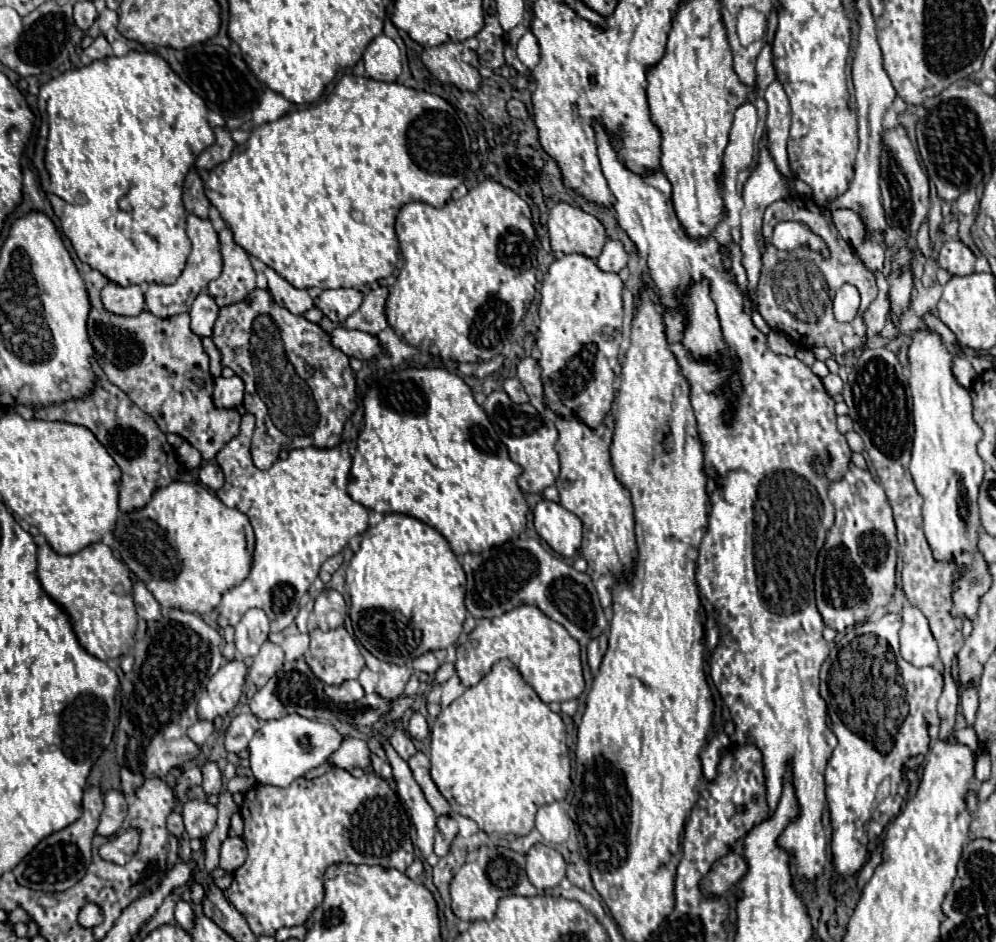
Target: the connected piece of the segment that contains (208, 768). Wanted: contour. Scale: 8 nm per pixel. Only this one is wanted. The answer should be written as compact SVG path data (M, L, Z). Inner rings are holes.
M205 761L201 765L201 773L203 773L203 791L205 793L219 793L221 791L221 771L217 767L215 761Z

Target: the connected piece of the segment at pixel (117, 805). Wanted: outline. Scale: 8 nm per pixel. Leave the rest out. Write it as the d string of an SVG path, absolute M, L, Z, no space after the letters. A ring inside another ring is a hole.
M121 791L105 793L105 809L101 813L101 823L97 827L99 835L113 835L127 815L127 801Z

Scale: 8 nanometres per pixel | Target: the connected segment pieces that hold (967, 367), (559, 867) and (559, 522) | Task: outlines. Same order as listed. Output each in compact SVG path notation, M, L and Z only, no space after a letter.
M955 355L951 369L953 369L953 375L955 375L955 379L957 379L957 383L959 383L961 387L969 389L969 387L973 385L973 379L977 377L977 373L975 373L975 369L971 367L971 363L969 363L965 357Z
M533 845L527 853L527 877L529 881L539 889L547 891L561 883L565 877L565 859L559 851L547 847L547 845Z
M539 501L533 509L533 523L543 541L559 555L573 557L581 545L581 521L555 501Z

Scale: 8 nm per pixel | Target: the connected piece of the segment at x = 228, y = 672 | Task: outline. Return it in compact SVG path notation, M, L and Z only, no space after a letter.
M235 659L223 665L207 683L207 689L197 703L197 717L203 721L213 721L215 717L225 717L233 711L241 697L245 675L247 667L243 661Z

